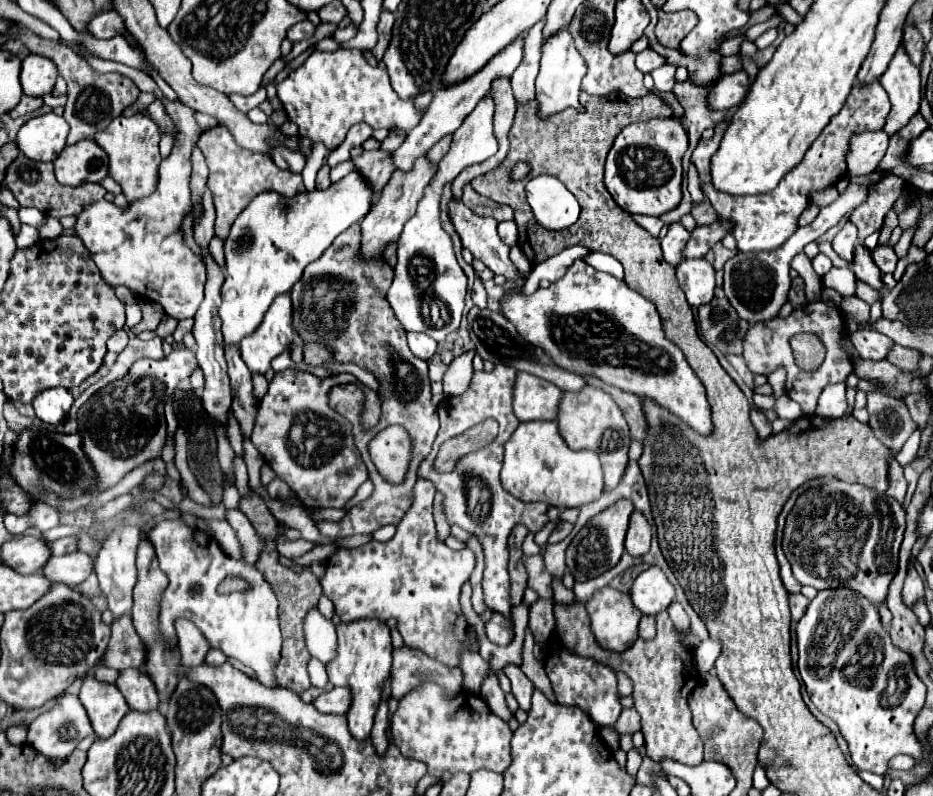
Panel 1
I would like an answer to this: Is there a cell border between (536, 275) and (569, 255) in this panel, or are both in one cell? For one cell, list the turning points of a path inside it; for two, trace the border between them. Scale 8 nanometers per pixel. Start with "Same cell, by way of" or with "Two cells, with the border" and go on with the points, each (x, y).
Same cell, by way of (552, 268)

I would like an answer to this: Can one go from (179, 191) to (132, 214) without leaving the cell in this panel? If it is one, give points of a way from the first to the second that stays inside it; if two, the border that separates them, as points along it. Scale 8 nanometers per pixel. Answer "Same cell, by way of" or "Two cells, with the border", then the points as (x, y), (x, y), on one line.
Same cell, by way of (157, 202)

